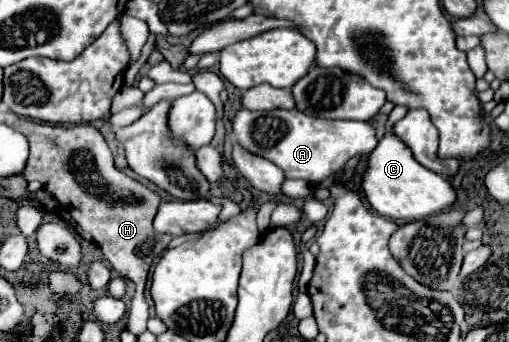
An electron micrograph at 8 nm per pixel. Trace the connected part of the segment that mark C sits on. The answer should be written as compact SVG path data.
M395 105L395 109L389 115L389 121L387 121L385 137L379 141L379 145L371 153L367 171L363 175L363 193L365 193L367 201L371 203L371 207L377 213L391 217L395 221L425 219L439 211L451 209L457 201L457 191L451 185L451 181L431 169L425 169L421 163L417 163L415 157L411 155L411 149L393 135L393 131L391 131L393 123L397 119L405 117L407 111L409 109L405 105Z

